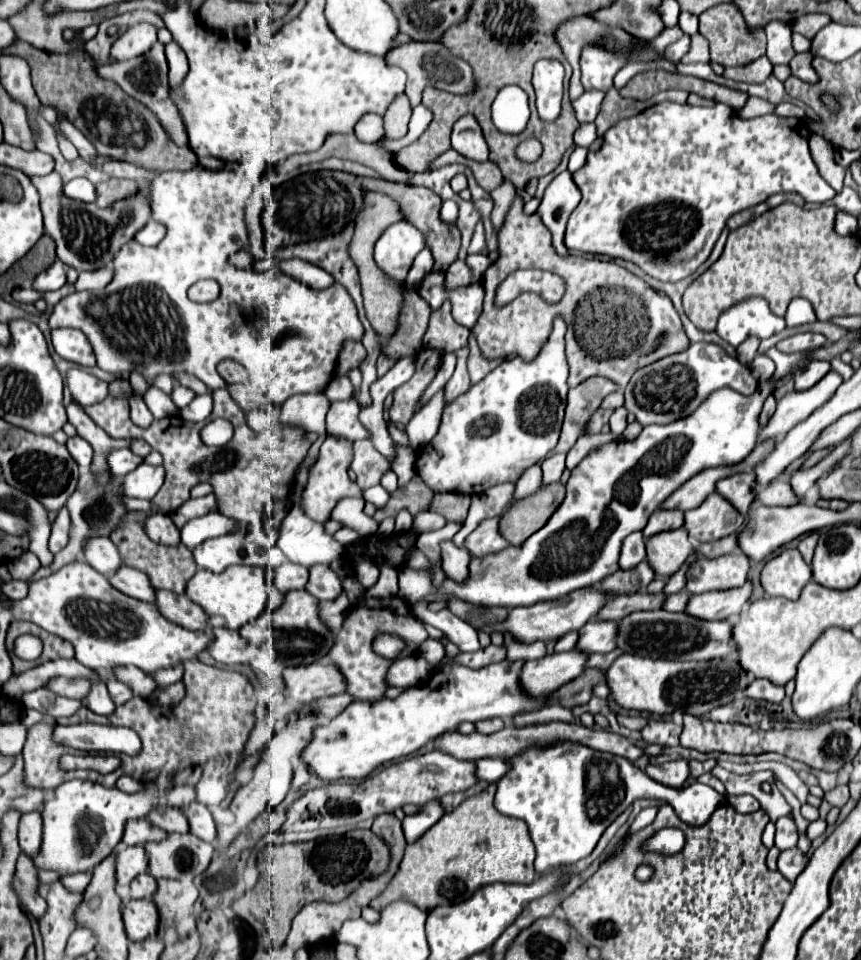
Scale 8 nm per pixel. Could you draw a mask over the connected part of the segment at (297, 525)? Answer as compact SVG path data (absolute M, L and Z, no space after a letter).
M296 484L290 490L290 502L292 502L292 506L290 506L290 510L288 510L288 514L286 514L286 518L284 518L282 526L280 526L280 532L278 532L278 548L286 554L286 558L290 562L302 564L302 566L308 566L308 568L314 566L314 564L330 564L330 562L338 560L340 556L344 558L346 556L346 548L340 546L334 540L334 536L326 534L324 524L314 522L312 518L308 518L304 514L304 508L302 508L300 500L302 500L302 486Z

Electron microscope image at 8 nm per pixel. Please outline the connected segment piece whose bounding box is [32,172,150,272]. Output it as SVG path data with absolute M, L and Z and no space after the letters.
M56 172L42 176L42 178L32 178L32 184L40 192L40 208L44 214L44 228L46 232L54 238L56 254L58 258L76 268L78 272L82 270L98 270L108 266L116 252L134 238L134 234L148 222L150 218L150 206L148 206L148 190L144 188L140 194L134 198L122 200L112 204L112 208L98 208L96 204L84 204L78 200L70 200L62 192L62 180Z

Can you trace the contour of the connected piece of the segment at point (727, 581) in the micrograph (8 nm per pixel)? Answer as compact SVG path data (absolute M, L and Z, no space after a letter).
M726 554L714 560L700 560L688 572L688 592L704 594L710 590L732 590L748 578L748 558L744 554Z

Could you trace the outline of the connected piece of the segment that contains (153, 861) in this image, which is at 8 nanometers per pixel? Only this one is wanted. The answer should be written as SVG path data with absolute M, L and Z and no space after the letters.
M170 834L164 842L148 842L148 870L154 878L188 880L202 874L212 856L214 846L194 834Z

